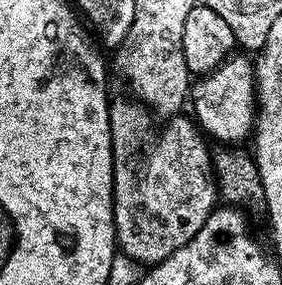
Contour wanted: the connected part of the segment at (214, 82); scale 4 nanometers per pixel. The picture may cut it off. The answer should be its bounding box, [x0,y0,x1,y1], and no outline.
[189,57,255,143]

